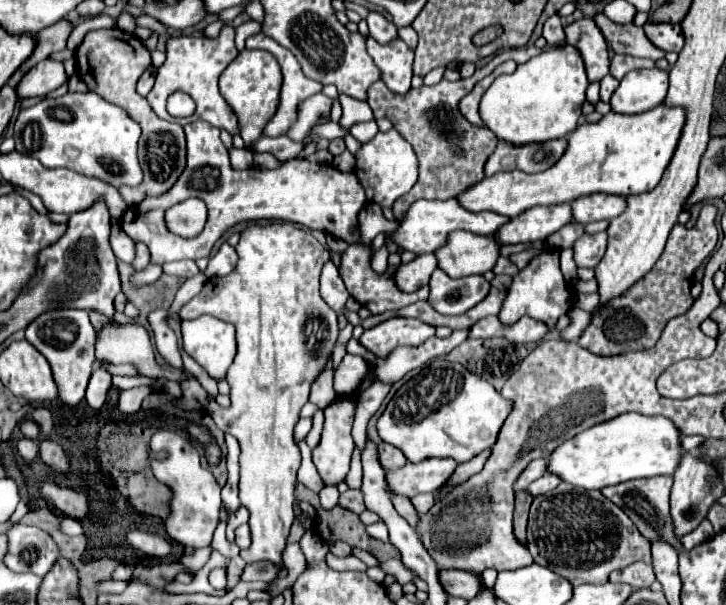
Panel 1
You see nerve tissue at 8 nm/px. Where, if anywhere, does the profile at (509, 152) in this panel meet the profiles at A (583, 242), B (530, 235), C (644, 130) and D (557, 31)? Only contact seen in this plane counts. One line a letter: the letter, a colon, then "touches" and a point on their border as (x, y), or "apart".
A: apart
B: apart
C: touches (533, 172)
D: apart

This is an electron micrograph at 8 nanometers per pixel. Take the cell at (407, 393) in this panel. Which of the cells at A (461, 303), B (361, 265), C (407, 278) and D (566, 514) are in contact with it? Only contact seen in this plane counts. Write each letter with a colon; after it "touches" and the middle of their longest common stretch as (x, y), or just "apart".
A: apart
B: apart
C: apart
D: apart

